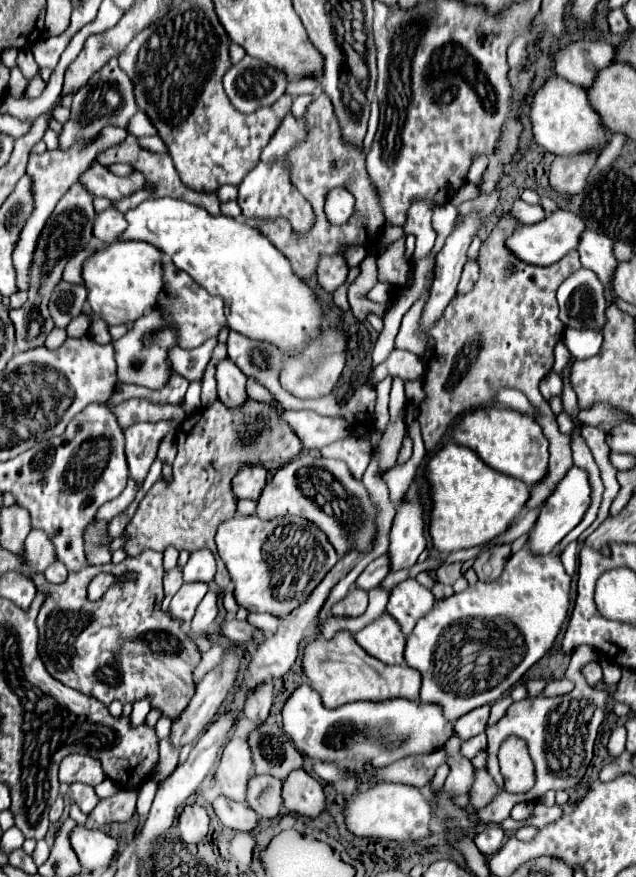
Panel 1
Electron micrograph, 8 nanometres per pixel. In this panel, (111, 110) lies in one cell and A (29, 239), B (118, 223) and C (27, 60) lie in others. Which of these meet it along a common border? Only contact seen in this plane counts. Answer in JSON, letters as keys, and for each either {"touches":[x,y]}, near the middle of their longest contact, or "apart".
{"A":{"touches":[95,138]},"B":"apart","C":"apart"}

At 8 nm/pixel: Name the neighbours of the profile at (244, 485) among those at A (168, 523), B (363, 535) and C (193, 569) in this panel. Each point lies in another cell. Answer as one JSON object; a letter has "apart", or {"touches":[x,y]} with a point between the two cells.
{"A":{"touches":[239,470]},"B":{"touches":[263,487]},"C":"apart"}

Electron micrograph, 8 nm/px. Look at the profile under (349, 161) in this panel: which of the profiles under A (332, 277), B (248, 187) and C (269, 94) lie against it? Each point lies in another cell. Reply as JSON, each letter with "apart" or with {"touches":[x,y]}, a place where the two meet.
{"A":{"touches":[320,256]},"B":{"touches":[297,189]},"C":"apart"}

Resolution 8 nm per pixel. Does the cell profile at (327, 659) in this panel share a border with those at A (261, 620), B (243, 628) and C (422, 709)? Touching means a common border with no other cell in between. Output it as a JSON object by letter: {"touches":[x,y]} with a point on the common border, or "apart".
{"A":"apart","B":"apart","C":{"touches":[357,700]}}

